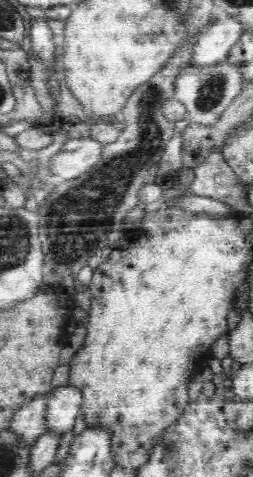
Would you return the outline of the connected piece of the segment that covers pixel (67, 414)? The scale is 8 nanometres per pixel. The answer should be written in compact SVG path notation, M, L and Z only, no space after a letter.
M61 386L47 393L45 399L47 432L63 434L73 429L83 401L79 389Z

